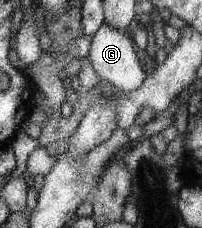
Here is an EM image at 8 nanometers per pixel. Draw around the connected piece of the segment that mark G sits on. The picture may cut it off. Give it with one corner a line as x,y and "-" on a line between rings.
103,22
94,33
86,59
100,80
109,82
114,87
122,88
124,92
130,92
142,84
146,75
144,71
141,71
136,52
132,45
130,30
120,31

